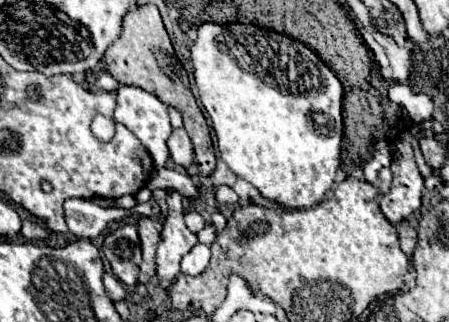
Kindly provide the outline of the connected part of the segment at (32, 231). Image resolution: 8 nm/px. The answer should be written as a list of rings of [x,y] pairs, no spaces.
[[[25,220],[23,222],[23,236],[25,238],[29,238],[29,240],[45,240],[47,236],[49,236],[49,230],[47,228],[43,228],[41,224],[37,224],[37,222],[31,222],[31,220]]]

